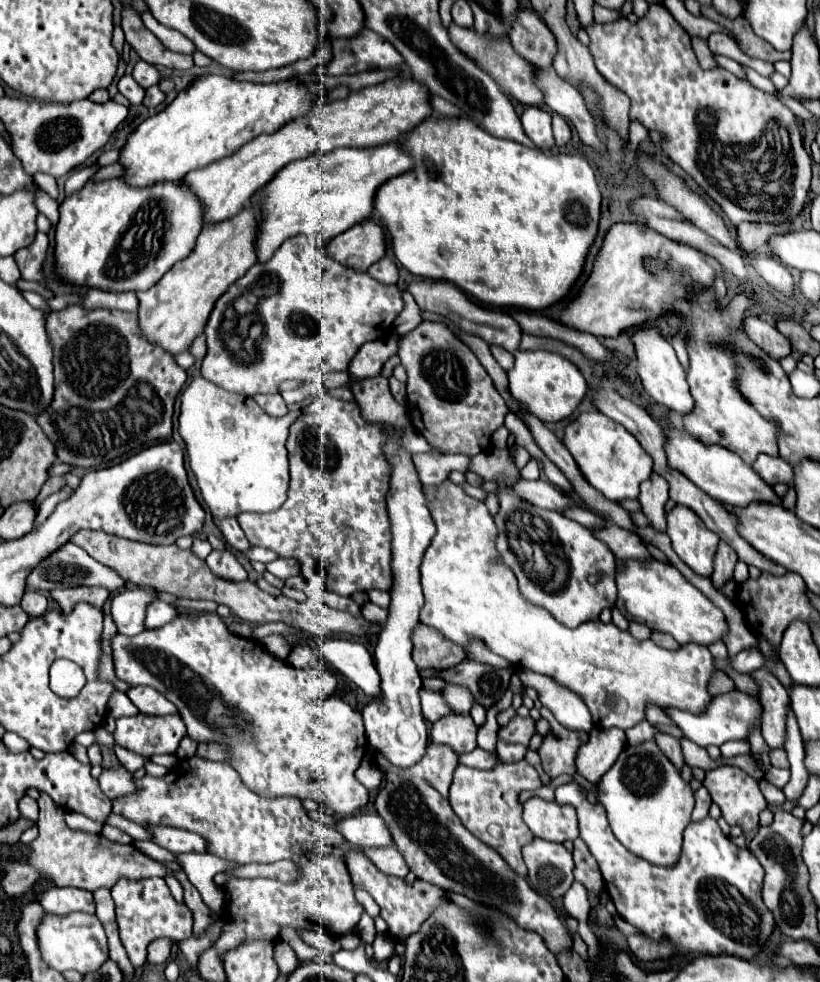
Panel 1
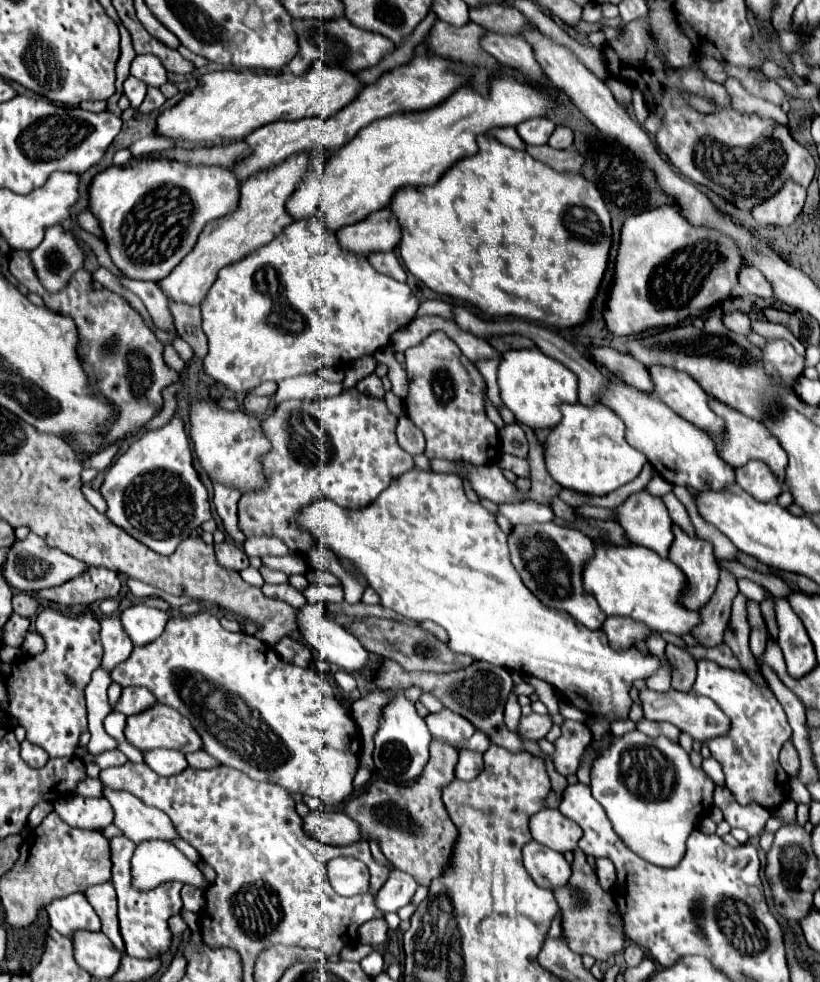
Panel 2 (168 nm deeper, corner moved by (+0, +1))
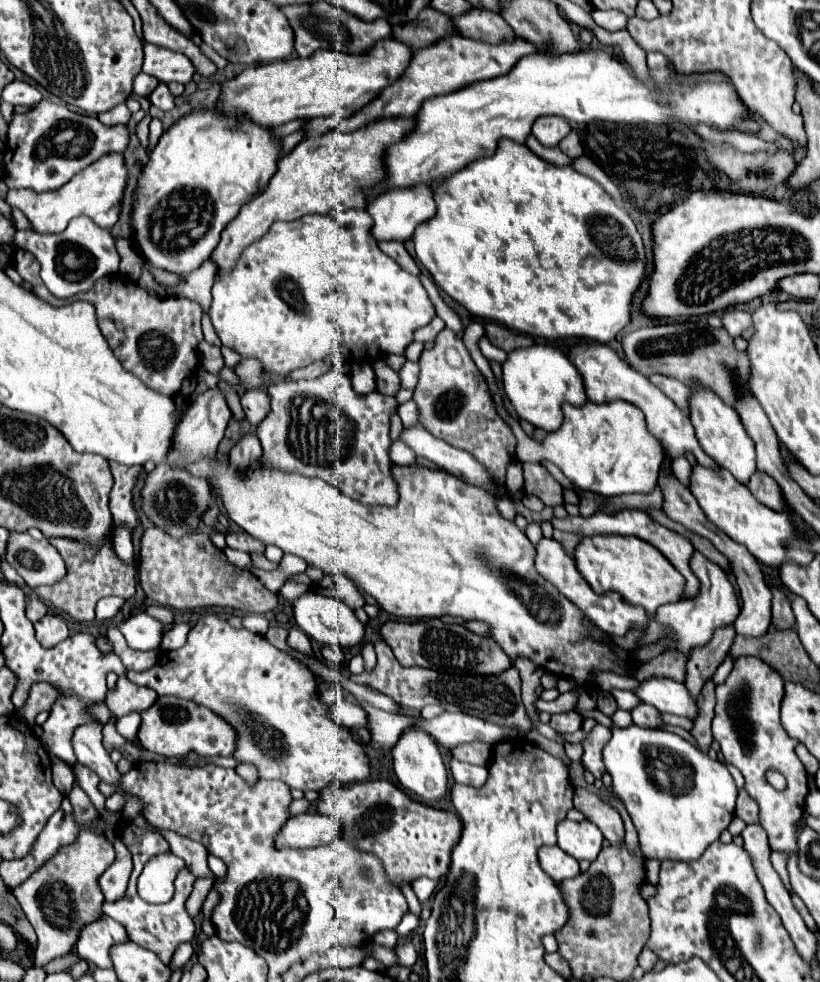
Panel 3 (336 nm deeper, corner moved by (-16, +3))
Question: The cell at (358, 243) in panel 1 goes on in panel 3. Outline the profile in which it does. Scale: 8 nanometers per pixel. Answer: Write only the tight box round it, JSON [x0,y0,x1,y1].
[366,184,436,240]

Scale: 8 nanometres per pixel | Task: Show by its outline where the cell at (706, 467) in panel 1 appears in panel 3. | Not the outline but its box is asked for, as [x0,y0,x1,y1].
[568,344,718,468]

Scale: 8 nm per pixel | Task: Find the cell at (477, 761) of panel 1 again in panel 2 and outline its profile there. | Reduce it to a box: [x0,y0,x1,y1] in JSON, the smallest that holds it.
[456,750,484,780]

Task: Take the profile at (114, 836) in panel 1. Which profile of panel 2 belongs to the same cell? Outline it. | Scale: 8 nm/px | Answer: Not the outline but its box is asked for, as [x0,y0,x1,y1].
[110,836,182,958]

